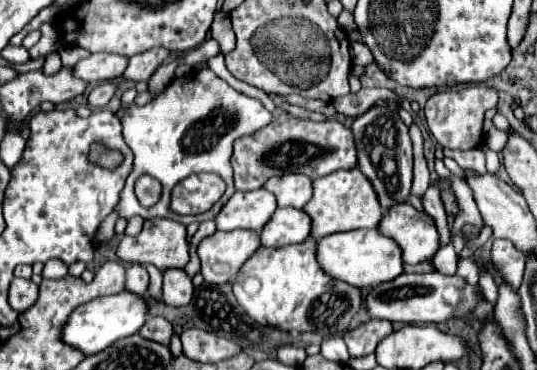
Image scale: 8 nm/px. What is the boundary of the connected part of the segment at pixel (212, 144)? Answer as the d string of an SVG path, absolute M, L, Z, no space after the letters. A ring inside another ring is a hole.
M210 69L192 71L184 77L172 79L166 91L160 97L154 97L144 107L130 103L128 115L122 119L122 127L124 127L124 141L134 153L134 169L128 175L126 187L120 193L120 203L116 207L120 211L120 217L126 217L126 219L134 215L140 215L144 219L168 217L186 225L192 221L214 219L222 209L222 205L236 191L232 183L232 167L230 167L232 143L244 135L256 133L258 129L266 127L270 121L272 121L272 113L262 105L260 99L248 97L236 91ZM144 173L156 177L162 183L162 197L152 209L140 207L134 195L134 183ZM192 173L220 175L226 183L226 193L210 211L198 217L182 217L170 211L170 193L174 189L174 183L186 179Z

